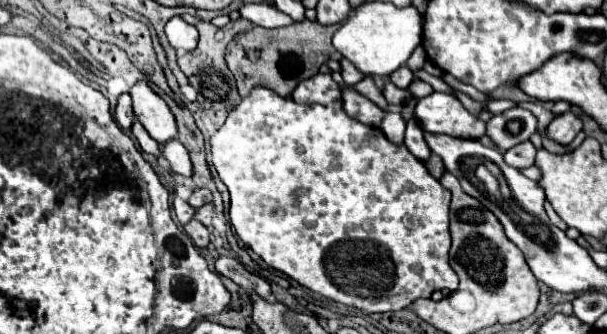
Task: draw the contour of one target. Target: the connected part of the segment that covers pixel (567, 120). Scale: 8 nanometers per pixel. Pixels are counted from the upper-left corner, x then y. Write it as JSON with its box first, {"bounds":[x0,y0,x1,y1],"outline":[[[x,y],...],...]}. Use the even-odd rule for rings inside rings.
{"bounds":[546,111,582,145],"outline":[[[566,111],[552,119],[552,123],[546,127],[546,135],[560,145],[568,145],[572,143],[572,139],[578,135],[580,129],[582,129],[582,121],[574,113]]]}

